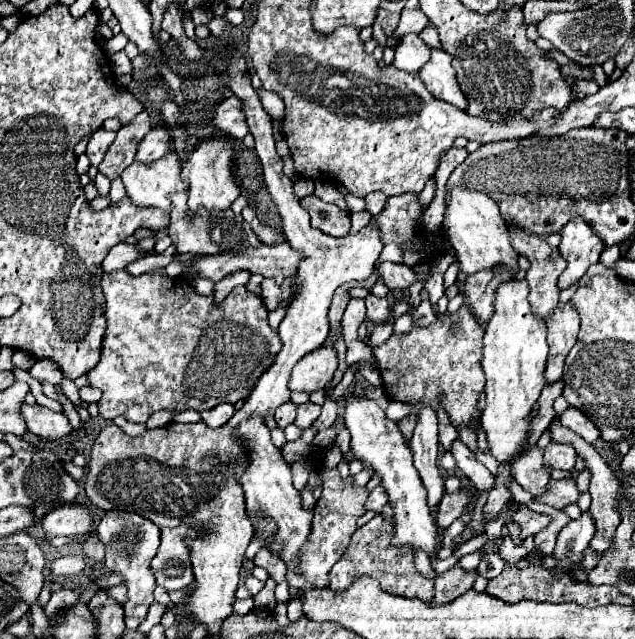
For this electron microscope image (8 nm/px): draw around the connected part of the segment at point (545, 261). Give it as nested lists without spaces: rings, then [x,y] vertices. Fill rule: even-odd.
[[[509,227],[509,231],[511,231],[511,243],[513,243],[515,251],[517,251],[517,253],[523,253],[523,255],[531,261],[531,267],[529,267],[527,277],[525,277],[527,283],[529,283],[529,289],[531,289],[531,293],[529,293],[531,311],[533,311],[533,315],[539,317],[541,321],[547,321],[547,319],[553,315],[553,311],[555,311],[555,307],[557,307],[557,303],[559,303],[557,277],[561,275],[561,271],[563,271],[563,267],[565,267],[565,261],[563,261],[563,257],[559,255],[557,249],[551,249],[551,247],[547,245],[545,239],[541,239],[541,237],[537,237],[537,235],[527,235],[525,231],[515,231],[515,229],[511,229],[511,227]]]

